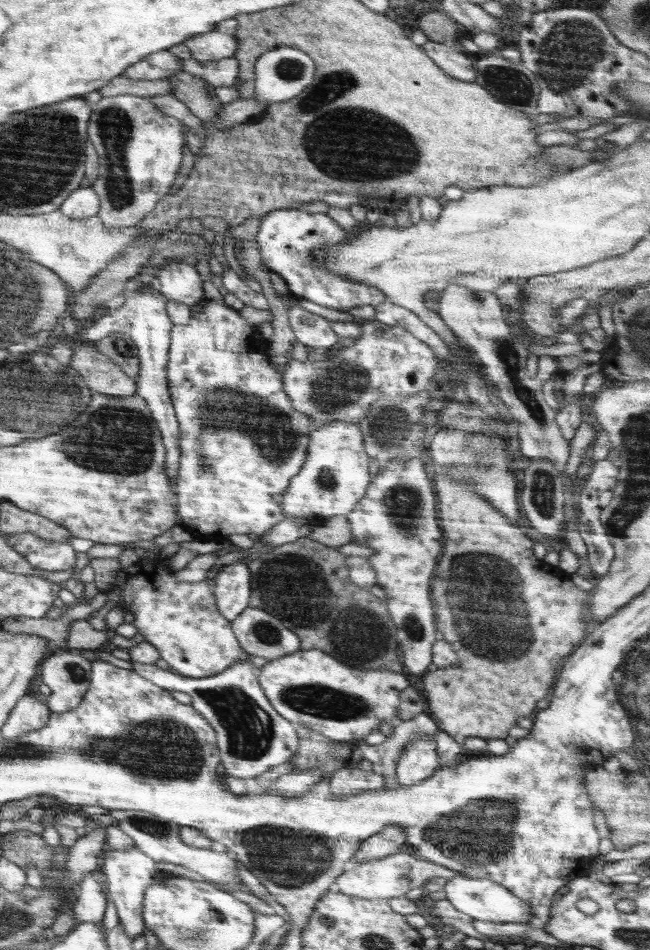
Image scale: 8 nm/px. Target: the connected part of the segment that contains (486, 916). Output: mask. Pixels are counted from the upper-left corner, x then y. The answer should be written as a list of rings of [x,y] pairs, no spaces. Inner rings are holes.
[[[458,876],[450,880],[444,888],[446,899],[459,911],[464,912],[475,920],[494,923],[514,923],[520,924],[530,920],[530,903],[520,899],[510,889],[486,878],[472,878],[468,876]]]

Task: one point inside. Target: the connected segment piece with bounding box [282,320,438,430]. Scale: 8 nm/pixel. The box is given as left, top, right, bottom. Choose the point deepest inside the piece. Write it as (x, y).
(387, 361)

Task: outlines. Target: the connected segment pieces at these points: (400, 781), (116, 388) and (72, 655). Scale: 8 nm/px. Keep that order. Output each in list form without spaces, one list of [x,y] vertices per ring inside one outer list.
[[[420,734],[418,740],[406,744],[396,764],[396,783],[400,786],[412,786],[432,776],[438,765],[440,762],[435,740],[428,740],[428,736]]]
[[[71,346],[74,354],[70,368],[84,377],[92,391],[116,397],[130,397],[138,392],[138,385],[110,357],[92,346]]]
[[[79,650],[55,651],[42,660],[37,682],[44,682],[51,690],[51,694],[44,697],[44,703],[49,710],[64,714],[82,702],[91,682],[91,662],[84,658]]]

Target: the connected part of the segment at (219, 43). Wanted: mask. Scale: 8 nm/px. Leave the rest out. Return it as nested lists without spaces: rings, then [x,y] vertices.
[[[217,30],[192,36],[182,43],[190,49],[192,53],[190,58],[202,64],[232,57],[238,48],[238,39],[235,34],[220,33]]]

